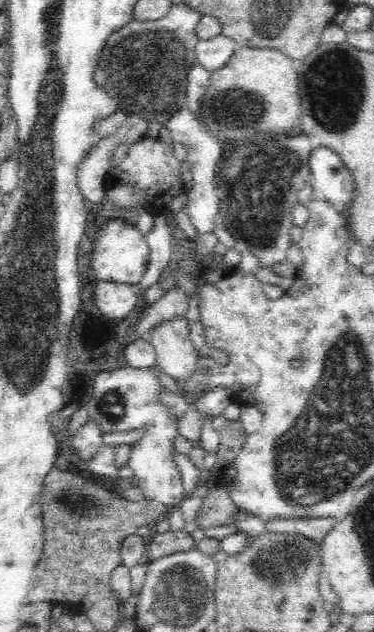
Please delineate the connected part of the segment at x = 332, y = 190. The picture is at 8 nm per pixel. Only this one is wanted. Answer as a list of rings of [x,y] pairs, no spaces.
[[[314,146],[309,169],[313,174],[311,187],[314,193],[332,204],[338,212],[344,213],[349,209],[355,197],[355,184],[351,172],[336,153],[329,147]]]

